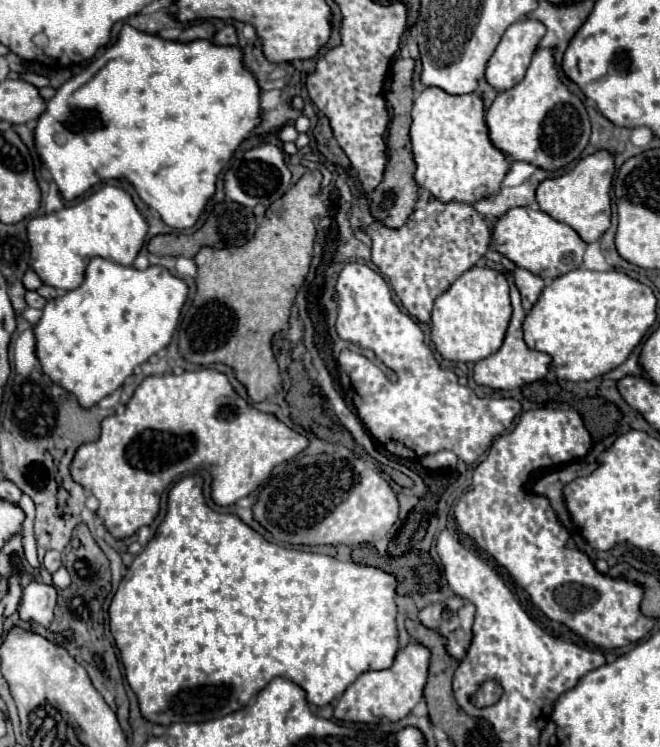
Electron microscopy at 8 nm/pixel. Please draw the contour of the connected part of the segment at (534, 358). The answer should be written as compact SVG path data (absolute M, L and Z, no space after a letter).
M500 254L500 262L505 266L507 270L507 280L510 287L510 300L511 306L513 306L513 316L511 316L511 322L509 322L509 328L507 328L507 334L505 334L505 342L503 346L479 360L473 368L473 380L479 384L479 386L489 386L493 390L513 390L513 388L521 388L527 384L535 382L535 380L541 380L545 378L545 374L549 372L549 356L541 354L541 352L535 352L535 350L529 350L527 344L523 342L523 318L525 318L525 310L521 308L521 298L519 298L519 292L513 284L513 274L512 271L516 267L511 261L507 260L505 256Z

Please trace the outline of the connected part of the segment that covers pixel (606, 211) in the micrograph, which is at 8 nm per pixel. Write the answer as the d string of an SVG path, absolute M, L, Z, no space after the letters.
M601 150L597 154L591 154L583 160L579 160L579 164L571 172L559 176L559 178L543 180L535 192L535 202L539 204L541 212L549 214L557 222L571 226L581 236L583 242L593 244L609 228L609 220L611 220L609 190L611 190L613 172L615 172L613 156L605 150Z

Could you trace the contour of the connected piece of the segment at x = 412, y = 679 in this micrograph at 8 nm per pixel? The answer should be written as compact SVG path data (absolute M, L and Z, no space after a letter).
M407 644L397 652L391 668L381 672L361 674L343 692L343 696L339 696L333 708L333 716L337 720L349 720L361 724L377 724L381 722L381 718L385 722L399 722L421 702L427 680L427 668L429 668L429 650L421 644Z

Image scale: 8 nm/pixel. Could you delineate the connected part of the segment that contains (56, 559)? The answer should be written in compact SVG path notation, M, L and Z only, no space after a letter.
M47 550L45 560L43 560L43 566L45 566L49 572L55 572L55 570L61 566L61 552L57 552L57 550Z

